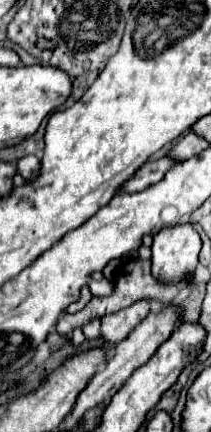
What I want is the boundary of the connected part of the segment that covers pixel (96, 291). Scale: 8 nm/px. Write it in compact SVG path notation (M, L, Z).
M107 278L101 280L101 282L91 280L89 288L91 288L91 294L93 294L93 296L109 296L109 294L113 292L113 286L111 286L111 282L109 282Z

